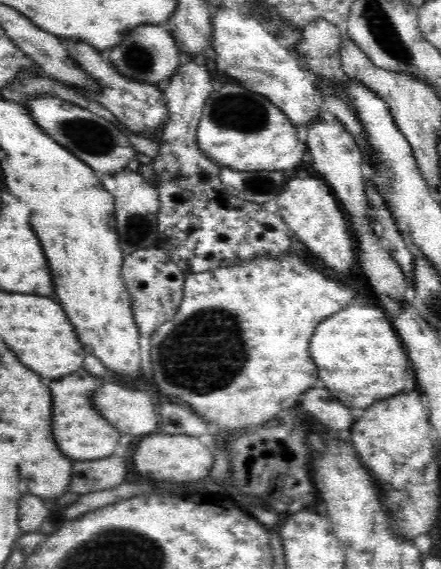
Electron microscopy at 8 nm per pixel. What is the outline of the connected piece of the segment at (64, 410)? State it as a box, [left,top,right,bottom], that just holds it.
[50,369,122,463]

